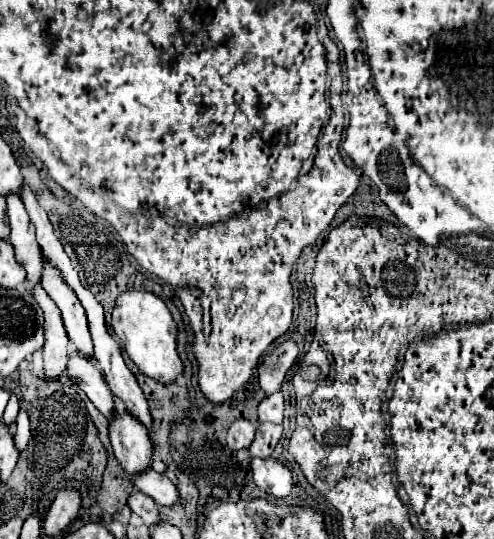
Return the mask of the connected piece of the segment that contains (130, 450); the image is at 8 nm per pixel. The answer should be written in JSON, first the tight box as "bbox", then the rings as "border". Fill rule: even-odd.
{"bbox":[108,410,152,474],"border":[[[114,410],[108,418],[108,438],[116,460],[126,474],[150,468],[152,444],[148,440],[146,426],[126,410]]]}

